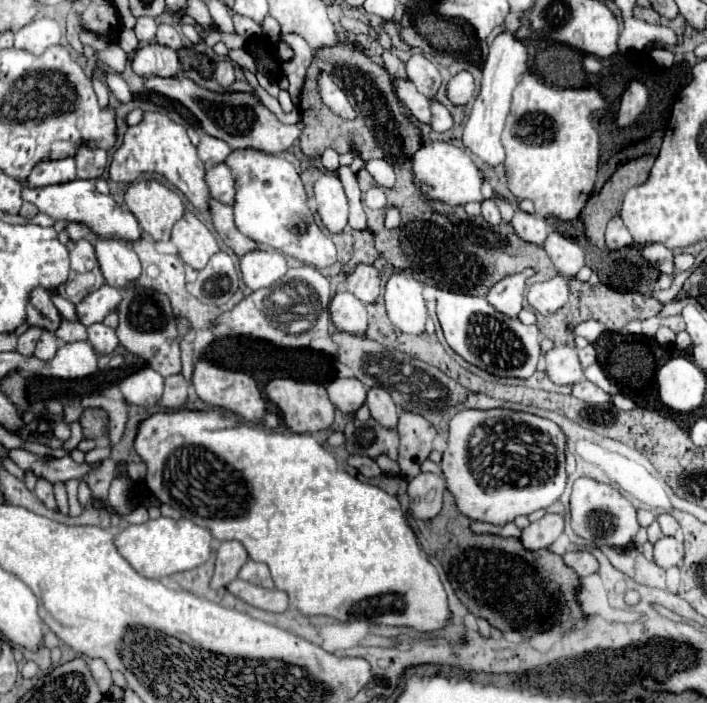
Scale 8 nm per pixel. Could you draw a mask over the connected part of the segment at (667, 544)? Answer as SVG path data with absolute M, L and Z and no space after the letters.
M660 538L654 544L654 560L662 568L672 568L678 566L684 558L684 544L676 538Z

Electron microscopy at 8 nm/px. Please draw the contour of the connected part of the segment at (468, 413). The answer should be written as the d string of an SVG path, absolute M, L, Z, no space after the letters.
M462 410L450 422L448 448L442 456L446 486L456 498L458 510L472 518L490 524L506 524L516 516L528 516L534 510L550 508L566 488L566 434L546 418L516 412L516 410Z

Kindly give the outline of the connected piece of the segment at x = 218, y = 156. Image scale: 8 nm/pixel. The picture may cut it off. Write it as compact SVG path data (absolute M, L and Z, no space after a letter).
M204 134L200 144L198 144L198 156L208 168L224 162L230 152L232 152L232 148L224 140L218 140L218 138L208 136L208 134Z

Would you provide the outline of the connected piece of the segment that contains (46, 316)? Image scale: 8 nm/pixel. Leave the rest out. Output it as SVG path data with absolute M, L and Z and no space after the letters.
M36 288L30 296L28 304L28 324L30 326L40 326L48 332L56 332L62 322L60 312L52 304L50 294L44 288Z

